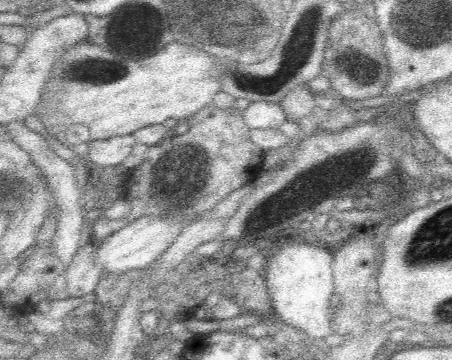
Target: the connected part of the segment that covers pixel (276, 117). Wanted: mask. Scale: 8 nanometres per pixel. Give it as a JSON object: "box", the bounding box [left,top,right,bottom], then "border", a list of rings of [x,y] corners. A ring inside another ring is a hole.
{"box":[243,100,286,129],"border":[[[255,100],[243,106],[243,118],[250,129],[278,128],[286,120],[280,103]]]}

